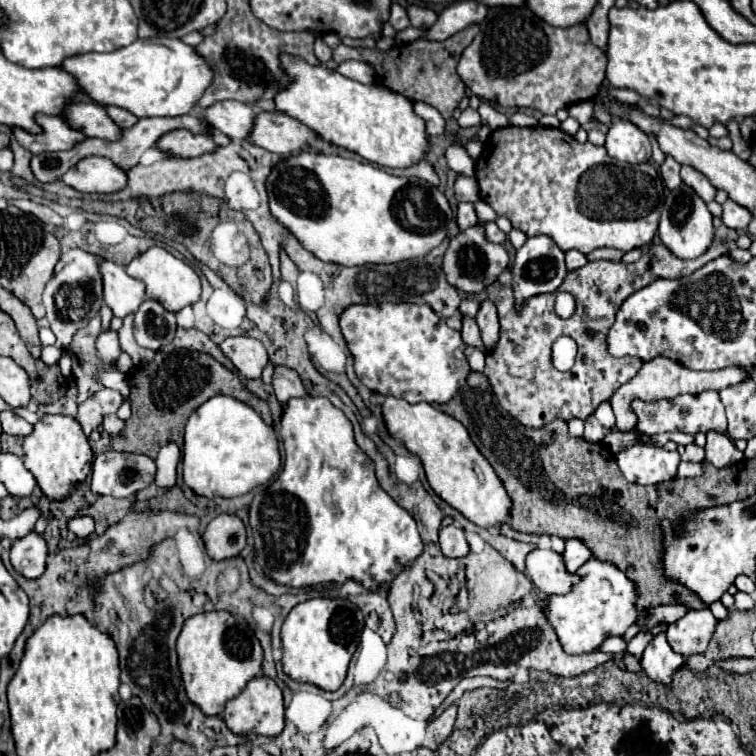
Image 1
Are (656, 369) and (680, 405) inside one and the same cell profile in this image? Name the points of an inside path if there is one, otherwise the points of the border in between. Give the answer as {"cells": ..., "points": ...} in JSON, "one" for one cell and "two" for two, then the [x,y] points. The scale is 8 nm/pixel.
{"cells":"two","points":[[635,429],[637,419],[630,405],[631,400],[635,398],[654,402],[674,398],[684,393],[700,394],[705,390],[719,391]]}

